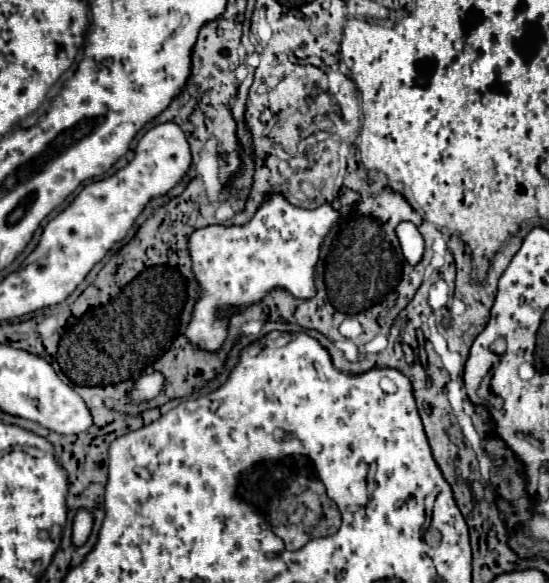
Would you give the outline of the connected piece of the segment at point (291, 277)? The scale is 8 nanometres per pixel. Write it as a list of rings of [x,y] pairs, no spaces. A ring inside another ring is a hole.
[[[266,192],[264,202],[248,224],[212,224],[194,230],[188,238],[188,252],[200,296],[184,332],[188,342],[198,350],[218,354],[228,336],[230,316],[258,304],[274,288],[288,290],[294,298],[314,298],[320,246],[338,224],[340,212],[328,204],[306,210],[290,204],[280,192]]]

